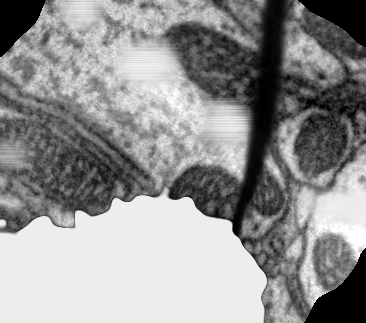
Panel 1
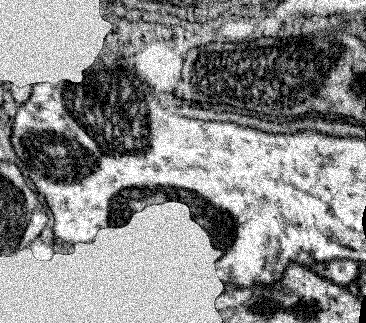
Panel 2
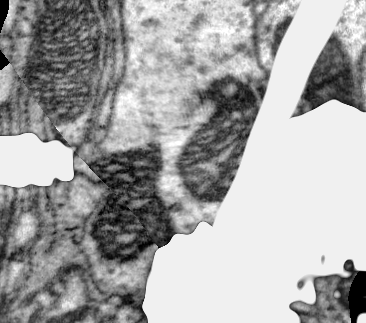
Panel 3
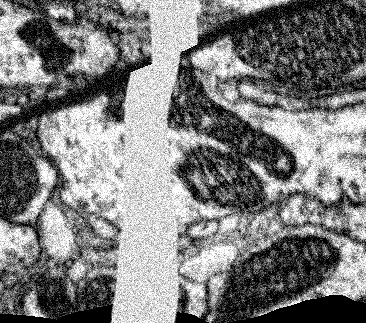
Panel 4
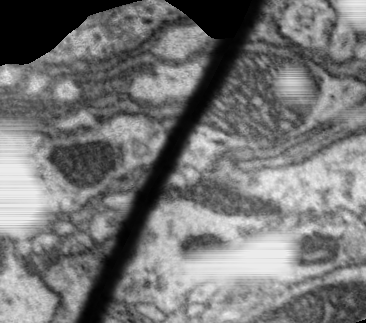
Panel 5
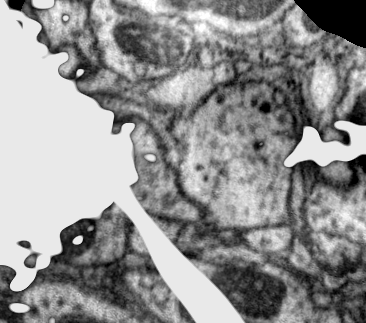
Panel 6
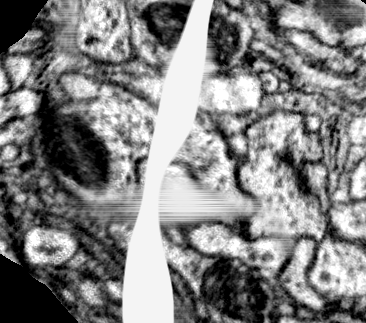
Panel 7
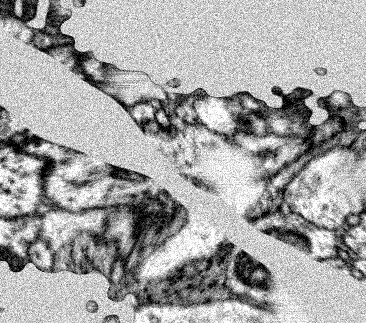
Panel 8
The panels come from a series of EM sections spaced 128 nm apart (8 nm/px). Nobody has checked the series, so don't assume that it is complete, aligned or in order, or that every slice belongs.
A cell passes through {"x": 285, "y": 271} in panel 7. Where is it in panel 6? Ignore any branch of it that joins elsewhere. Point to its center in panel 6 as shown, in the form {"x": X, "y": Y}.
{"x": 299, "y": 260}

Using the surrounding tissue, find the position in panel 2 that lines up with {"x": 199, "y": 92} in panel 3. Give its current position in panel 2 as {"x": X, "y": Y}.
{"x": 229, "y": 191}

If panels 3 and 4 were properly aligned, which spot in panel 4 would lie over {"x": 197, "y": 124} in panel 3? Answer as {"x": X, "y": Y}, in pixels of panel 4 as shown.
{"x": 248, "y": 155}

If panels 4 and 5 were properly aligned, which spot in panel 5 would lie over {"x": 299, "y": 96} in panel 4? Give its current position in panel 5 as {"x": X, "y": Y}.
{"x": 272, "y": 144}

